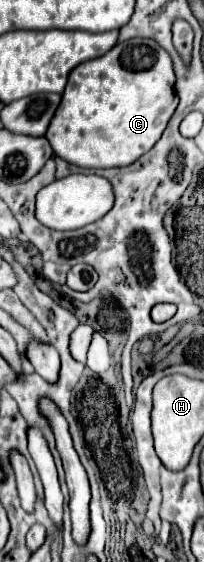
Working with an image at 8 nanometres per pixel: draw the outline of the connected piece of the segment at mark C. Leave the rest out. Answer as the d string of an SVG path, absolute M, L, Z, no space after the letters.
M132 39L126 43L118 43L106 55L92 59L88 63L72 69L68 77L68 85L62 95L60 109L56 111L46 137L54 149L54 153L68 163L88 167L88 169L104 169L104 167L126 167L132 161L140 159L146 151L154 147L154 143L162 137L170 117L176 109L174 97L174 67L170 55L152 39Z

